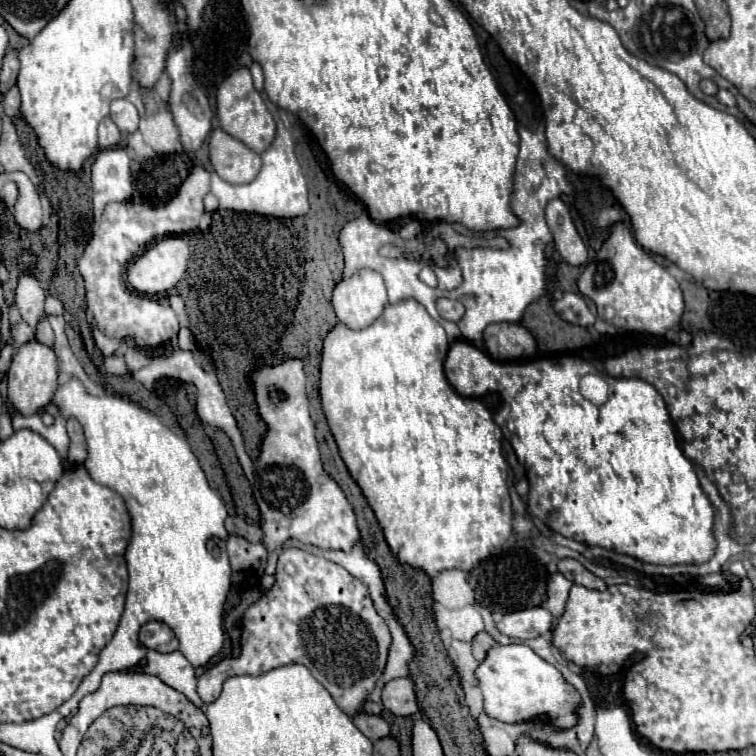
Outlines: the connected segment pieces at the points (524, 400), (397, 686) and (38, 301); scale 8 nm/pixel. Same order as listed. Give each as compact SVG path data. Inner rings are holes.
M565 356L559 360L537 360L537 362L513 364L513 388L507 388L501 392L501 406L493 414L493 420L497 426L509 430L507 432L509 442L511 442L519 462L523 462L527 468L527 478L529 478L529 486L531 486L529 488L529 504L527 504L529 514L539 518L543 524L547 524L551 530L555 530L557 534L561 534L565 538L585 542L589 546L613 550L617 554L627 554L627 556L633 556L647 564L673 566L673 564L703 564L703 562L707 562L715 554L715 546L717 546L715 536L713 536L715 508L713 508L709 496L701 490L693 464L679 450L675 428L673 428L671 416L667 412L667 406L665 406L661 394L649 382L639 380L639 378L607 378L609 400L605 404L601 404L601 408L599 408L593 402L585 400L579 392L579 380L585 374L591 374L593 370L595 368L589 362L585 362L581 358L571 358L571 356Z
M395 678L387 682L383 686L381 700L383 700L383 706L395 716L411 716L419 710L415 704L413 682L409 678Z
M23 274L19 278L17 290L15 290L15 304L19 308L21 318L31 328L37 328L39 320L45 318L43 300L45 300L45 292L43 292L39 280L35 276L31 276L31 274Z

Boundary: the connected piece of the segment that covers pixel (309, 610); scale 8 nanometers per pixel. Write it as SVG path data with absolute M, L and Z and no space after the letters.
M283 548L273 588L243 614L241 656L227 658L207 670L199 678L197 692L201 700L209 704L219 698L223 682L231 676L259 676L285 664L303 664L329 690L337 706L353 716L363 710L363 702L383 674L389 642L391 634L373 610L365 586L361 586L357 578L321 556L313 556L299 548Z

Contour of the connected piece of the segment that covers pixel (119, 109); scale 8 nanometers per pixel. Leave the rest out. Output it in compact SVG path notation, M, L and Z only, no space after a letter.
M117 98L117 100L111 102L109 118L117 124L117 128L119 128L123 134L135 132L135 130L137 130L137 124L139 124L137 108L135 108L127 98Z

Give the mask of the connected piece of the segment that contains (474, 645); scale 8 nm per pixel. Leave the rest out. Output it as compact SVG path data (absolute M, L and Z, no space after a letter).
M479 632L473 640L471 640L471 650L475 660L481 662L481 658L485 658L485 650L489 650L489 646L493 646L495 640L487 634L487 632Z

